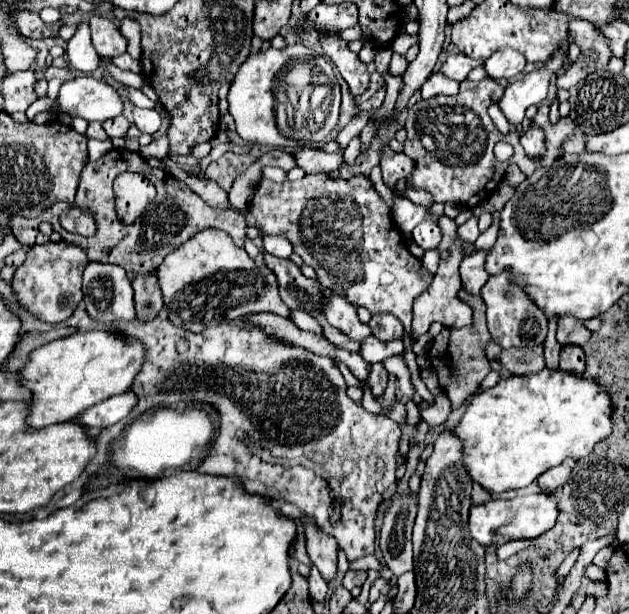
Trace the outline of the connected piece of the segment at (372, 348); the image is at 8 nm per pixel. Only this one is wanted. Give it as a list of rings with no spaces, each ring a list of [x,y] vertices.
[[[367,337],[367,341],[361,341],[361,349],[359,355],[369,363],[381,363],[383,359],[391,357],[391,355],[399,355],[403,351],[403,343],[393,341],[391,345],[383,345],[383,341],[375,341],[375,337]]]

